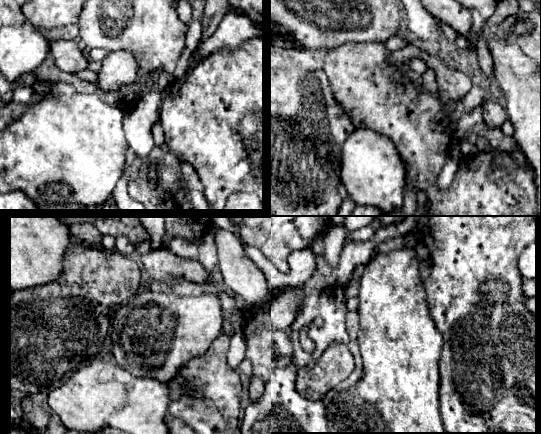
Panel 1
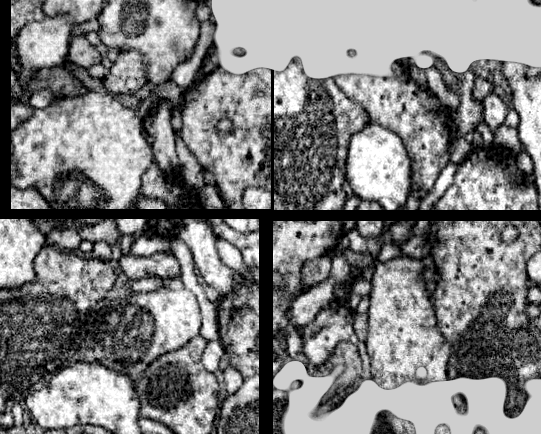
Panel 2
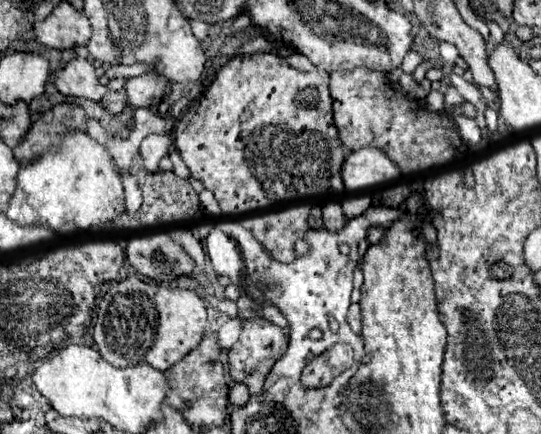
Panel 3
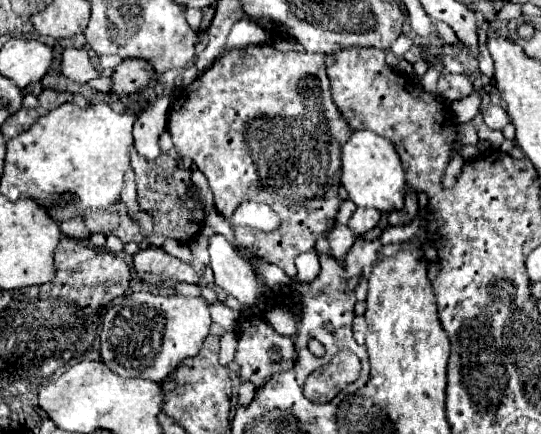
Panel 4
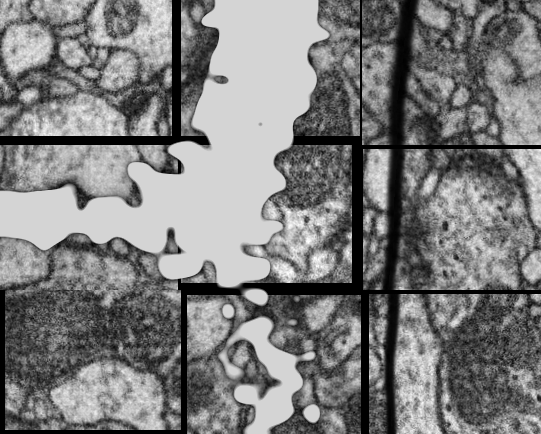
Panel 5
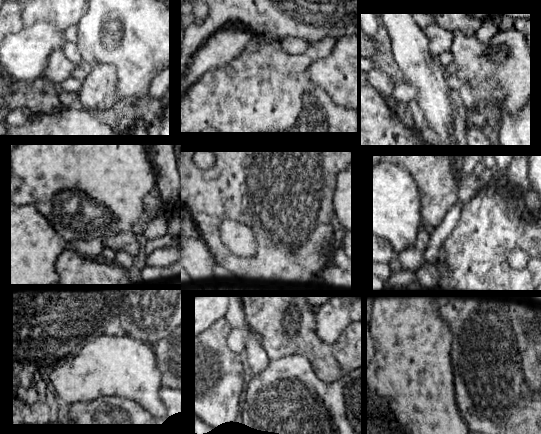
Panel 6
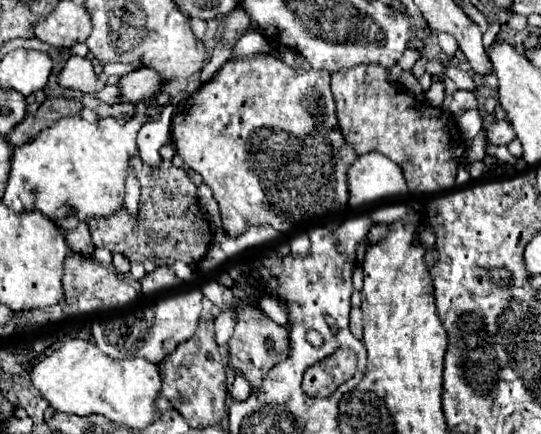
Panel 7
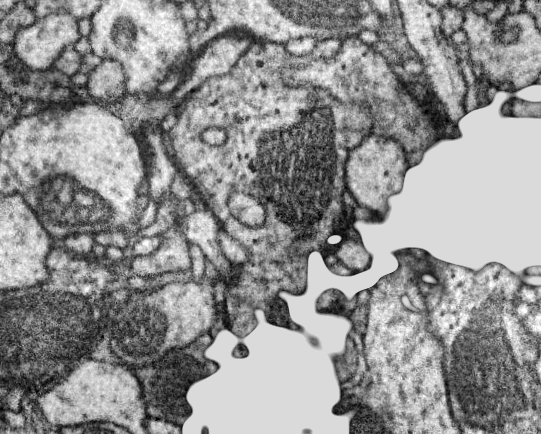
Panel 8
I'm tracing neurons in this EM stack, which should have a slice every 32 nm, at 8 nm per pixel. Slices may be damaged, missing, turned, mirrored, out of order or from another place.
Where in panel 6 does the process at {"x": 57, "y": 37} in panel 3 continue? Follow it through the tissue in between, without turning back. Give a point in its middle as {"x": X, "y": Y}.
{"x": 66, "y": 7}

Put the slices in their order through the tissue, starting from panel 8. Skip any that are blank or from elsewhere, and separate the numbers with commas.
8, 6, 2, 5, 1, 4, 7, 3

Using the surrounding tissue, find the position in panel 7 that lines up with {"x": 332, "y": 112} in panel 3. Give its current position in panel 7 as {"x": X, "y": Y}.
{"x": 334, "y": 115}

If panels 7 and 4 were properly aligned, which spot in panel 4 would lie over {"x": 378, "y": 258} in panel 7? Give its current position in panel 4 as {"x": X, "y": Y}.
{"x": 383, "y": 273}

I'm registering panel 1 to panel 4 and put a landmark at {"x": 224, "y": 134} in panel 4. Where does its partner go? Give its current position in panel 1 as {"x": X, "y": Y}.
{"x": 215, "y": 126}

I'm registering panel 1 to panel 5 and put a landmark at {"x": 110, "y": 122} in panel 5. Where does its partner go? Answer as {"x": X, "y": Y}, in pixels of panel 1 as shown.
{"x": 105, "y": 123}

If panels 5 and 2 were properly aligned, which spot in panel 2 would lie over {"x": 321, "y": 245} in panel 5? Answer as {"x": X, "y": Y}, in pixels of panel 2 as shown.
{"x": 312, "y": 254}

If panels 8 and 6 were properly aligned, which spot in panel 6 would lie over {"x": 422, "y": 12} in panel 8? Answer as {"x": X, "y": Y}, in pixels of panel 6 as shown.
{"x": 410, "y": 34}

